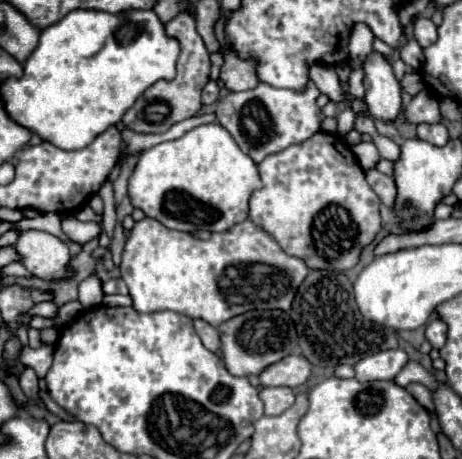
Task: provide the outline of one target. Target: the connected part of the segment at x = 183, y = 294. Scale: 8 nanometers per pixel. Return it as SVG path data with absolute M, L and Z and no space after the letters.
M145 218L135 222L121 262L121 278L129 288L129 296L133 298L133 308L137 312L147 314L157 310L173 310L189 318L201 318L211 326L219 326L225 320L239 316L241 312L257 308L281 308L285 312L291 310L293 296L297 294L297 288L307 274L309 268L301 258L285 254L273 236L257 228L249 218L225 232L213 234L209 240L199 240L187 232L169 230L161 222Z

